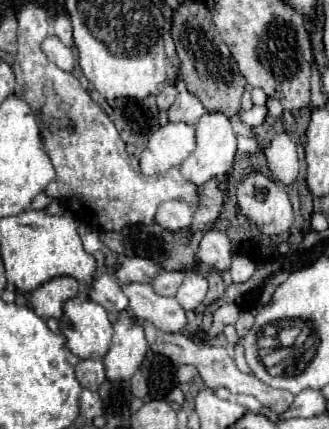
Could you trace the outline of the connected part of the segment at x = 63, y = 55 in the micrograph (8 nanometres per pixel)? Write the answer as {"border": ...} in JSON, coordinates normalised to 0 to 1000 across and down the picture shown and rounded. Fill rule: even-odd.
{"border":[[[152,84],[128,98],[128,121],[146,131],[152,145],[164,145],[195,168],[219,168],[231,154],[231,135],[219,126],[219,112],[188,103],[170,84]]]}

